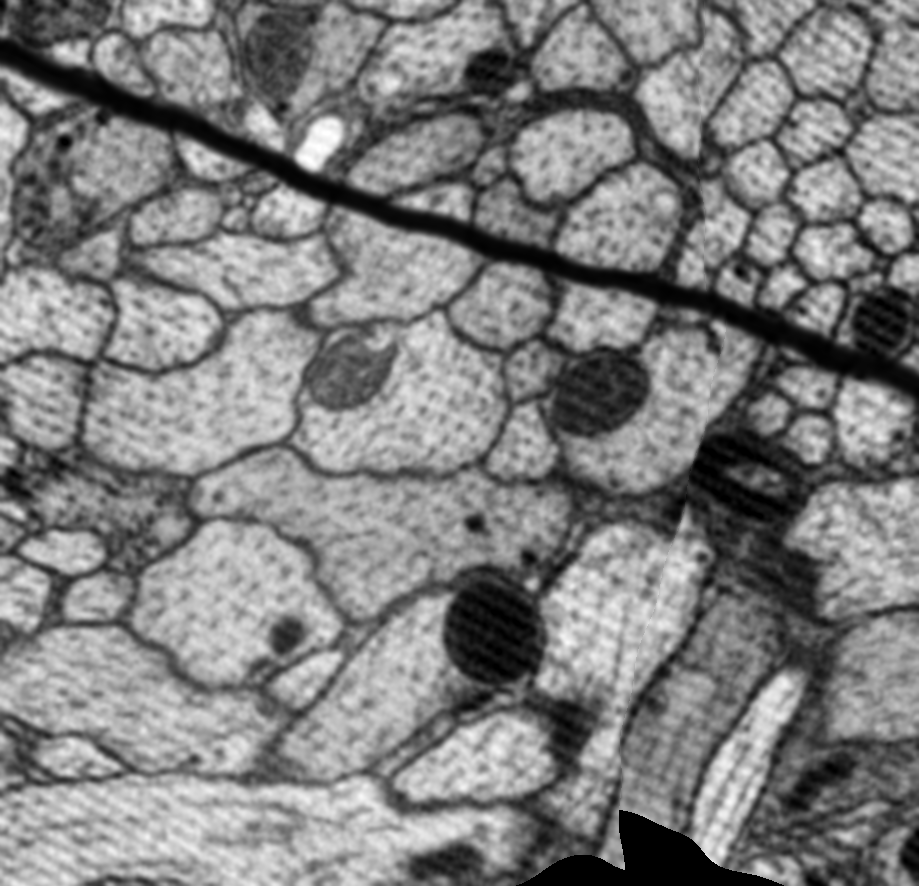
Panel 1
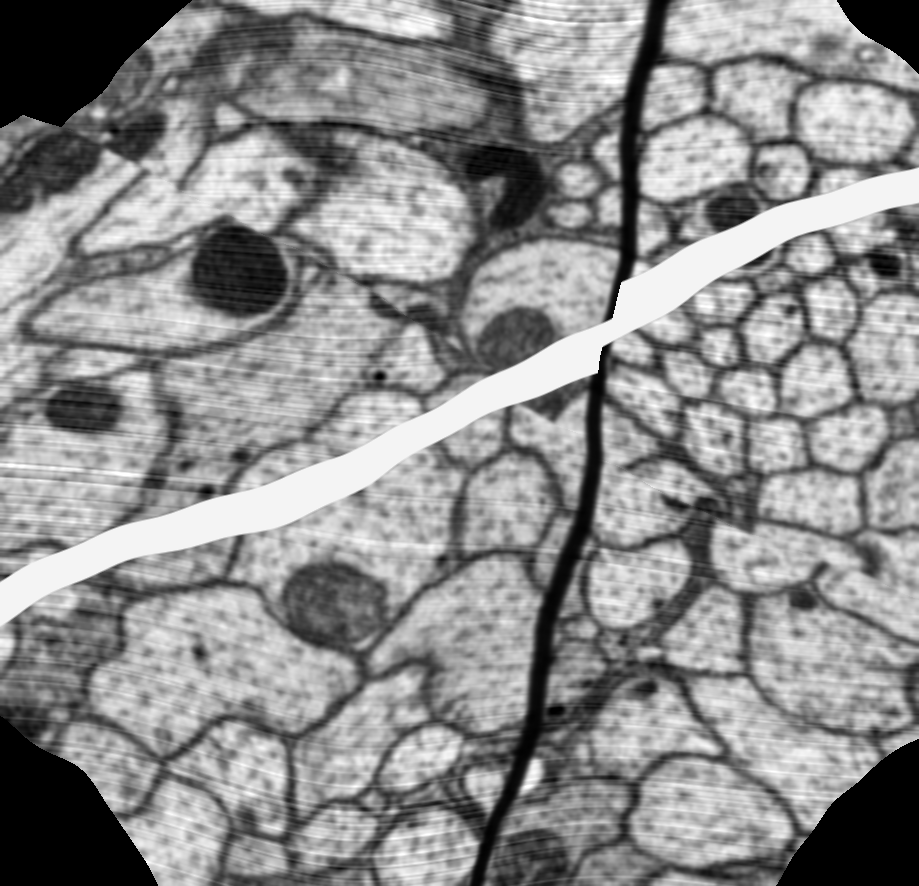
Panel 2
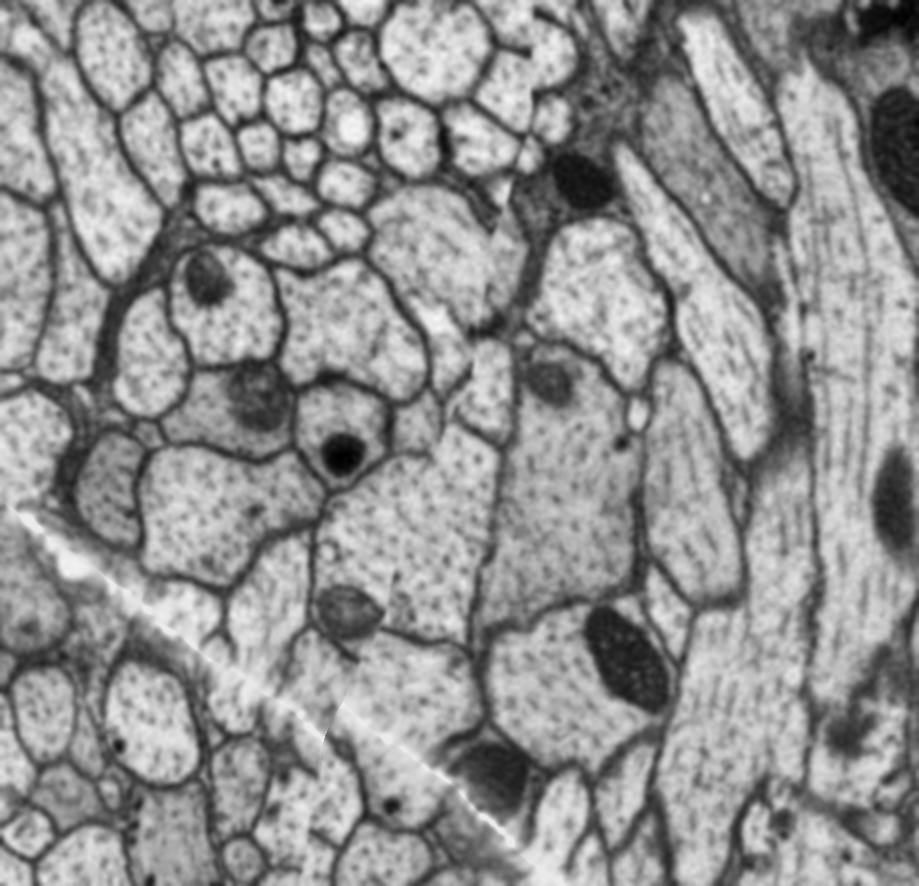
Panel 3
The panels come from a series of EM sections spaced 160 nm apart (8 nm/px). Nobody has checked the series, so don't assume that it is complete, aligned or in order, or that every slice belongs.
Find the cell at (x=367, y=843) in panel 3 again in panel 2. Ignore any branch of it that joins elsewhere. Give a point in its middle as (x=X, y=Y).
(x=110, y=768)

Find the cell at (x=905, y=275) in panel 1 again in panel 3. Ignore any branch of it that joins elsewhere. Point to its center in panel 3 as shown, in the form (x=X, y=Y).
(x=321, y=20)

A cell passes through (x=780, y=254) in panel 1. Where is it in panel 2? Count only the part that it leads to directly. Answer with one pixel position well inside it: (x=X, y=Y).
(x=751, y=391)

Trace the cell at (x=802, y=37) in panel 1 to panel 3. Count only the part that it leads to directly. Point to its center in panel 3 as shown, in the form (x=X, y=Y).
(x=116, y=58)

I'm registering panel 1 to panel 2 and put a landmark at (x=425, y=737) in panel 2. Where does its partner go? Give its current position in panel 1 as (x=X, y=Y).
(x=317, y=213)

